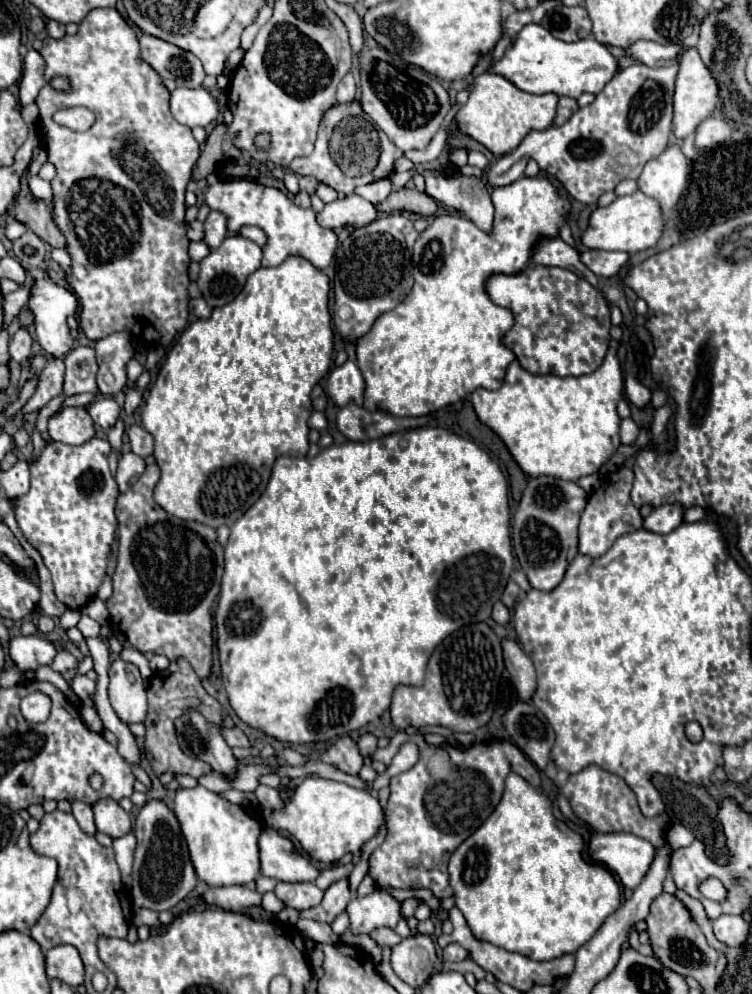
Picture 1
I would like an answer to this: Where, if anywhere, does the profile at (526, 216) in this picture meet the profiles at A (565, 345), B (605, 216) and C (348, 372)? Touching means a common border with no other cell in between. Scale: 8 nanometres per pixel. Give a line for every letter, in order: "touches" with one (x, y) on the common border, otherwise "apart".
A: touches (505, 307)
B: apart
C: touches (363, 378)

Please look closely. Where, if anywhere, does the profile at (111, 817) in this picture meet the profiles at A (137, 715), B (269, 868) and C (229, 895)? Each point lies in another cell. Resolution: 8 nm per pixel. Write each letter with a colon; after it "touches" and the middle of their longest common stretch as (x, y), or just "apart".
A: apart
B: apart
C: apart

